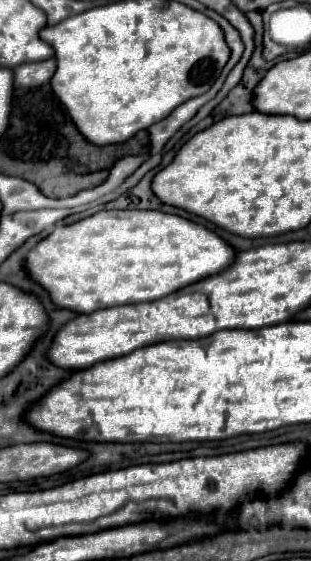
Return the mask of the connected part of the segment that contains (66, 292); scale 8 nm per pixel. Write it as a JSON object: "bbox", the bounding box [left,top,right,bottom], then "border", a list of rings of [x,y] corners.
{"bbox":[26,210,234,314],"border":[[[104,210],[104,212],[96,212],[84,220],[78,220],[74,224],[68,224],[68,226],[58,226],[52,234],[48,234],[44,240],[40,240],[28,254],[26,254],[26,272],[30,276],[30,280],[34,280],[36,284],[40,284],[48,294],[50,294],[50,300],[60,306],[60,308],[66,308],[66,310],[72,310],[76,314],[90,314],[94,310],[100,310],[100,308],[110,308],[110,306],[118,306],[118,304],[136,304],[136,302],[148,302],[148,300],[158,300],[158,298],[164,298],[184,286],[190,286],[206,276],[212,276],[212,274],[218,274],[222,272],[224,268],[228,268],[228,264],[232,264],[234,260],[234,250],[222,240],[218,238],[214,232],[206,230],[204,226],[200,224],[194,224],[182,216],[174,216],[174,214],[164,214],[164,212],[158,212],[158,210]]]}

